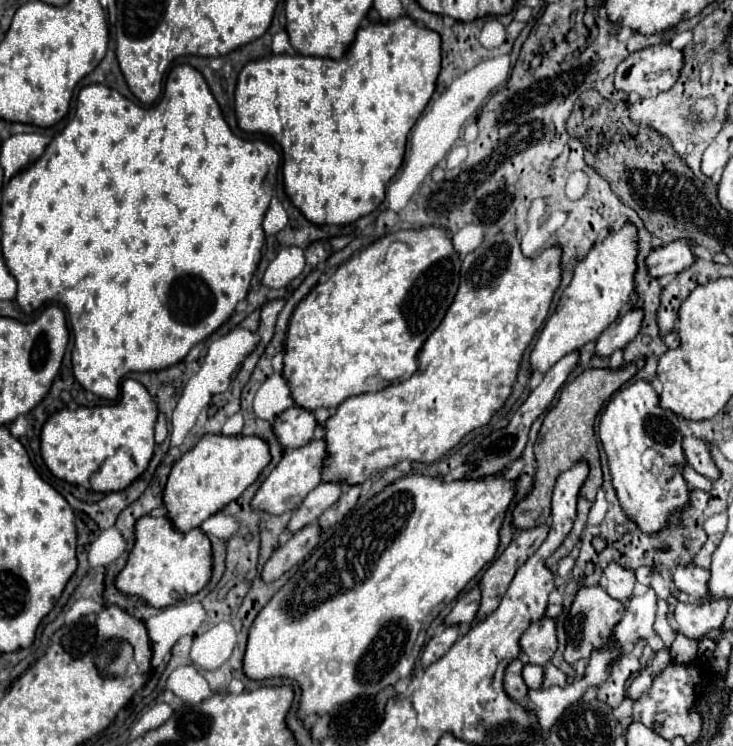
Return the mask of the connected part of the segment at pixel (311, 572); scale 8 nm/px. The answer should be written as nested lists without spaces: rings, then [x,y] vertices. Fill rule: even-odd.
[[[503,472],[477,478],[477,480],[453,480],[445,482],[439,476],[425,476],[425,474],[409,474],[403,478],[397,478],[391,482],[385,490],[375,494],[371,500],[367,500],[361,508],[349,512],[341,524],[337,524],[333,530],[329,530],[323,538],[323,542],[315,548],[315,552],[299,566],[295,580],[291,578],[271,600],[269,604],[259,612],[255,618],[251,630],[249,630],[249,642],[247,652],[243,660],[243,670],[247,670],[247,676],[253,680],[265,680],[273,676],[285,676],[293,678],[301,684],[301,706],[299,714],[301,718],[317,712],[319,716],[331,714],[331,710],[337,704],[355,700],[357,696],[371,696],[381,692],[385,686],[393,686],[403,678],[409,678],[415,666],[415,660],[419,658],[423,646],[425,646],[425,630],[431,626],[431,622],[439,616],[439,612],[451,604],[459,592],[473,580],[473,576],[489,564],[499,548],[499,530],[505,520],[505,512],[509,510],[513,498],[515,498],[515,480],[507,480]]]

